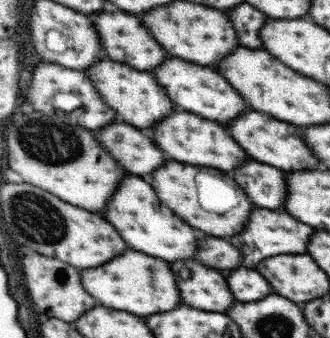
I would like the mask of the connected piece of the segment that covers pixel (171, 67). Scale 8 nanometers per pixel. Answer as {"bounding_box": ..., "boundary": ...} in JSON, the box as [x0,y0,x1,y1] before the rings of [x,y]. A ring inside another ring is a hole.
{"bounding_box":[151,59,247,123],"boundary":[[[167,59],[167,61],[159,63],[159,67],[155,71],[151,71],[151,75],[155,75],[155,83],[159,83],[163,87],[165,95],[169,95],[169,99],[173,101],[175,107],[179,107],[181,111],[195,113],[203,119],[213,119],[213,121],[225,123],[247,109],[247,103],[243,103],[243,99],[229,87],[229,83],[207,67],[185,63],[181,59],[171,59],[171,61]]]}

